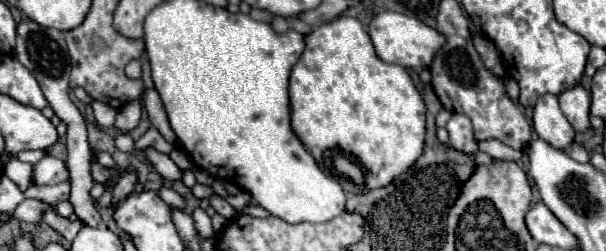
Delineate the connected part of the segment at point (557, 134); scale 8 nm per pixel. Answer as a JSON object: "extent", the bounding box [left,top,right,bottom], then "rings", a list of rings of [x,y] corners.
{"extent":[533,94,575,150],"rings":[[[545,94],[537,100],[533,108],[533,128],[541,140],[559,150],[567,150],[575,136],[575,130],[563,116],[555,94]]]}

